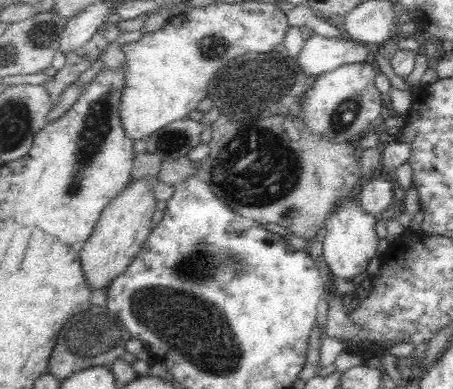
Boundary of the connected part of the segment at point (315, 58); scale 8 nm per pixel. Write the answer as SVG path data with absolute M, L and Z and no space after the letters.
M314 33L304 40L295 60L303 72L318 77L341 64L372 60L373 50L374 47L357 42L348 35L335 38Z

